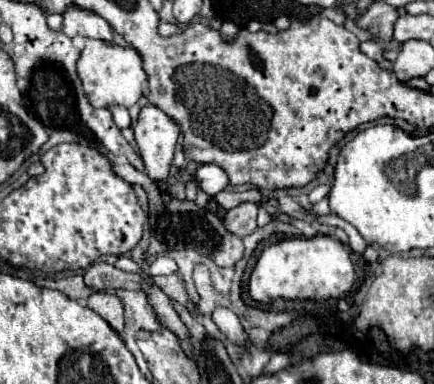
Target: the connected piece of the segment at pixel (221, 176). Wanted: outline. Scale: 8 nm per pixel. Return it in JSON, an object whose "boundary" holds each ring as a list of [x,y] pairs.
{"boundary":[[[206,163],[200,165],[196,171],[196,183],[202,191],[206,191],[208,195],[216,195],[220,191],[224,191],[228,187],[228,175],[222,167],[214,165],[214,163]]]}

